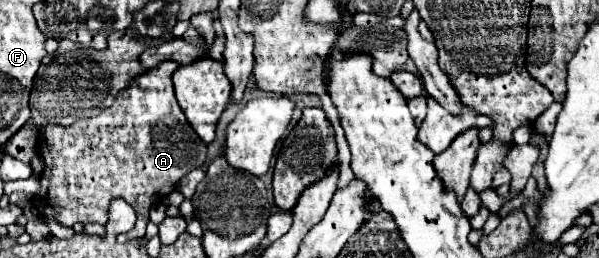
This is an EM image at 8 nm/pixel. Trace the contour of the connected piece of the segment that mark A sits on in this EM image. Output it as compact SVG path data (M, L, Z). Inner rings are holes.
M161 62L161 66L143 72L117 94L115 102L109 108L105 108L95 118L83 118L69 126L45 124L41 128L39 150L41 156L45 158L45 170L39 178L41 192L33 198L35 208L39 210L41 216L55 216L65 226L73 226L75 222L105 224L109 202L113 198L123 198L135 208L137 224L131 232L119 234L117 240L125 242L145 234L151 206L161 202L165 194L175 190L177 182L187 172L191 172L193 168L201 168L207 154L207 146L201 142L195 130L187 126L189 122L175 100L171 76L177 68L179 68L177 62Z

